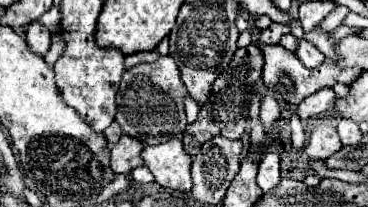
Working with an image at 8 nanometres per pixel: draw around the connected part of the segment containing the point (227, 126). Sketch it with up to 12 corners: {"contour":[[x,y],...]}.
{"contour":[[236,49],[182,135],[196,155],[216,135],[240,139],[260,93],[264,55]]}

